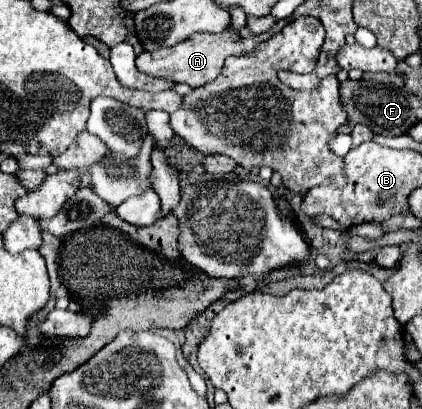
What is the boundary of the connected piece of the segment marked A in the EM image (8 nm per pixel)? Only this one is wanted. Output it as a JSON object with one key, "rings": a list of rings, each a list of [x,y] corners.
{"rings":[[[290,18],[278,20],[268,32],[258,34],[258,36],[248,36],[248,38],[242,38],[234,30],[226,30],[226,32],[220,32],[220,34],[194,34],[192,38],[186,38],[184,42],[178,42],[172,48],[160,48],[160,50],[154,50],[154,52],[142,52],[136,58],[136,66],[146,74],[154,74],[154,76],[160,76],[160,78],[170,78],[174,82],[186,82],[192,88],[198,88],[198,86],[208,84],[208,82],[218,78],[218,74],[222,72],[224,60],[228,56],[232,56],[232,54],[248,54],[260,42],[264,42],[272,34],[280,32],[288,22],[290,22]]]}

